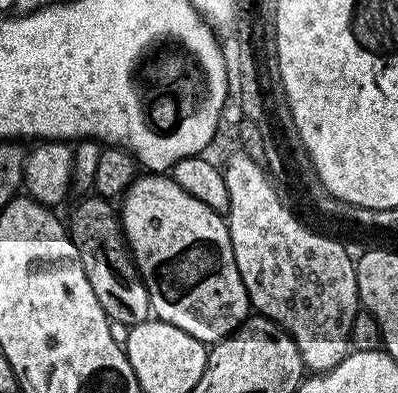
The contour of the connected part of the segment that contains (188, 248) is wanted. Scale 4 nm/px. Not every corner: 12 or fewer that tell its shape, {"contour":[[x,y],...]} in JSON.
{"contour":[[171,175],[118,215],[155,319],[211,346],[250,315],[227,219]]}

